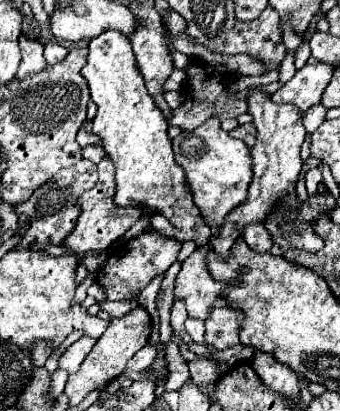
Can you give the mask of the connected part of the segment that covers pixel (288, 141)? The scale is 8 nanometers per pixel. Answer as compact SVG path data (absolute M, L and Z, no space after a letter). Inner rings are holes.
M251 89L247 93L247 105L249 113L253 117L253 125L257 127L257 143L251 149L253 157L253 181L249 185L247 195L247 207L261 209L261 215L257 217L261 223L267 219L267 211L283 199L283 195L293 195L297 177L301 173L303 161L299 157L301 143L305 139L305 127L301 127L301 111L299 107L293 107L291 103L275 103L269 93Z

